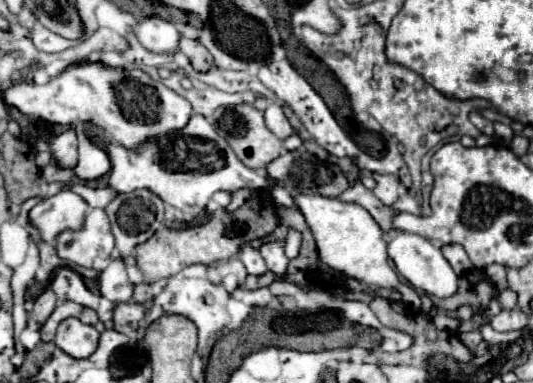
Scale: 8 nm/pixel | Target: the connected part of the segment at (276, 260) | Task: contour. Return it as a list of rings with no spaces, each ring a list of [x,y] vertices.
[[[279,224],[273,230],[273,240],[261,244],[259,252],[267,264],[267,268],[275,274],[285,274],[289,258],[285,254],[285,238],[287,238],[287,228],[283,224]]]

